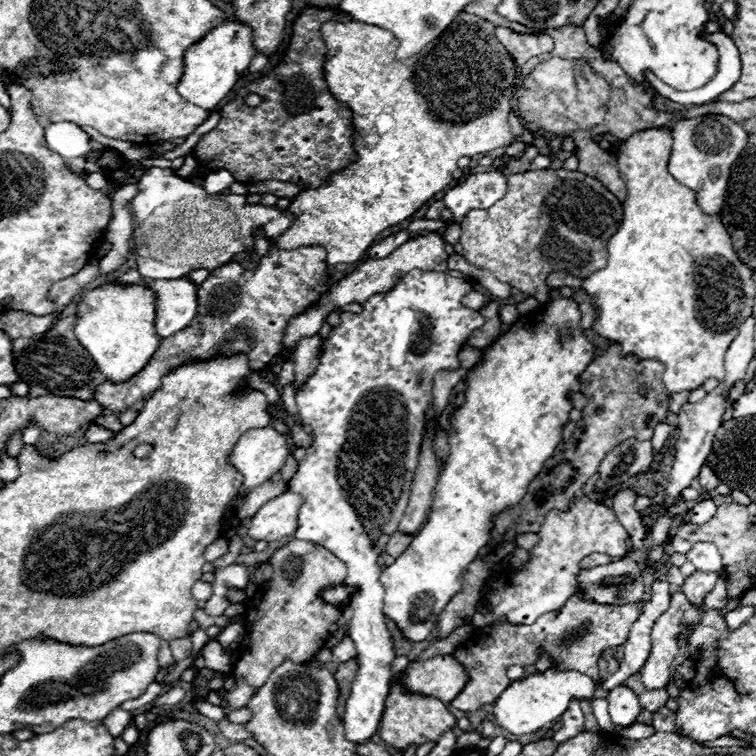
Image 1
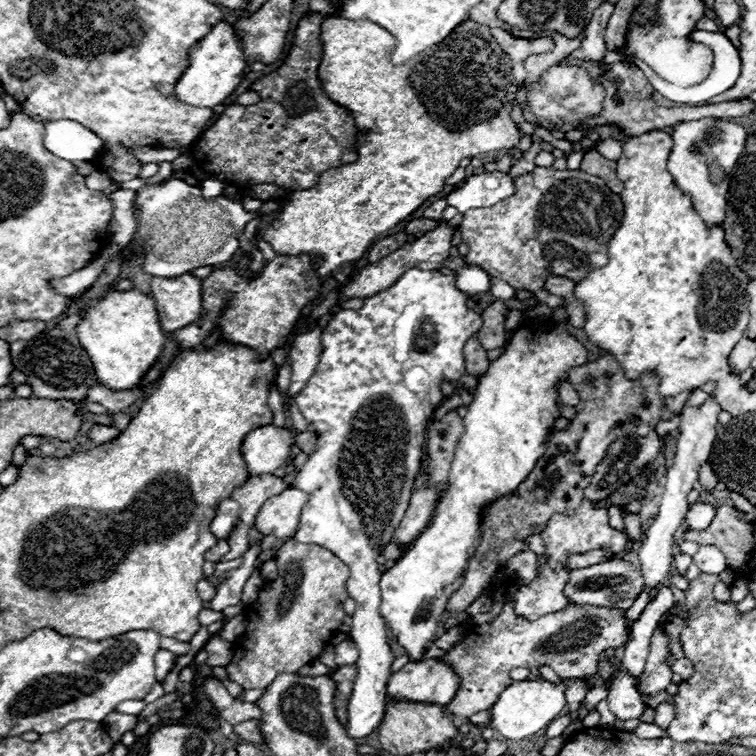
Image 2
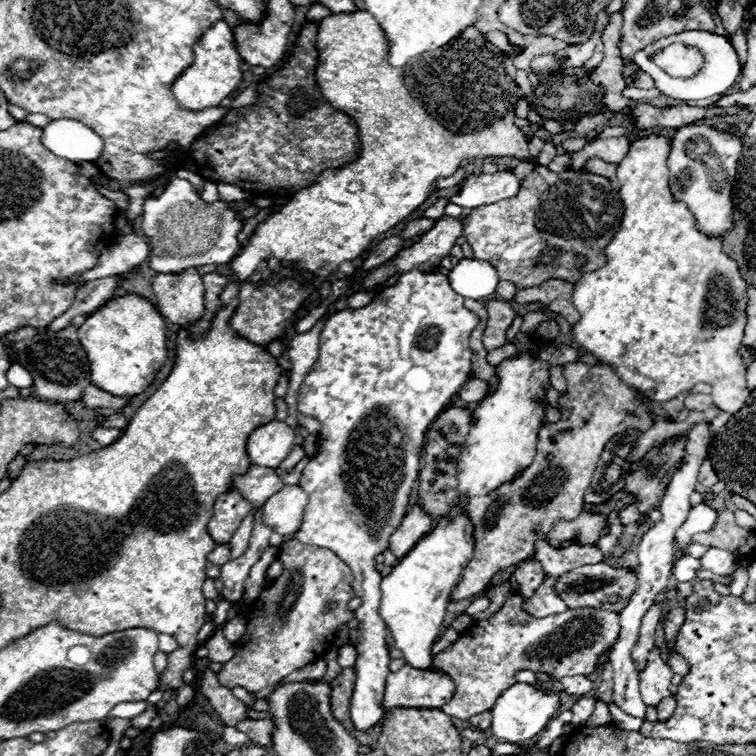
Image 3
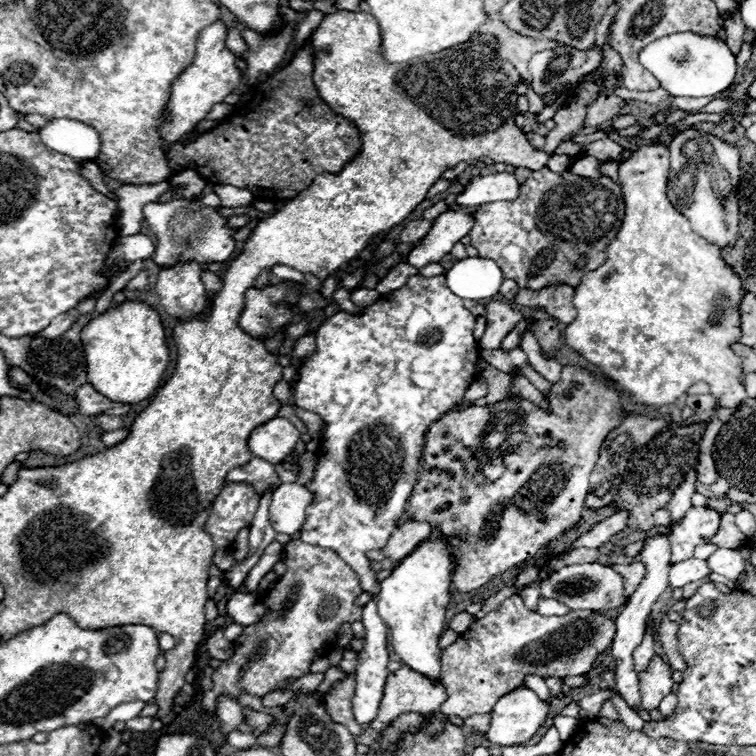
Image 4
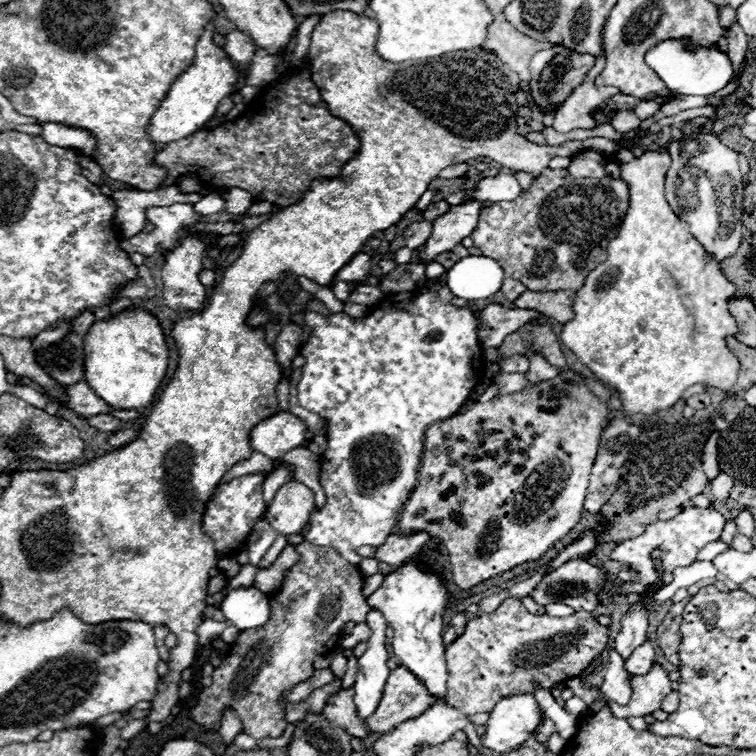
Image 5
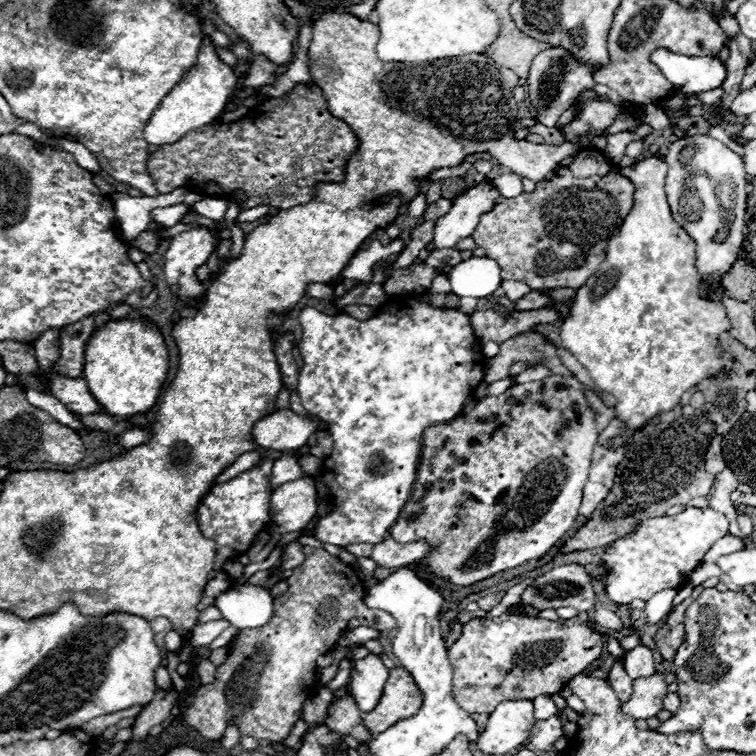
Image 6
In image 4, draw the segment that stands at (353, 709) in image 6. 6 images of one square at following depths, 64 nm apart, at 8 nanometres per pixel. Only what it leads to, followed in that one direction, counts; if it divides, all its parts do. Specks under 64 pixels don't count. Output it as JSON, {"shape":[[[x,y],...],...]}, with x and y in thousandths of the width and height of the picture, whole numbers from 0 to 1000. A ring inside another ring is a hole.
{"shape":[[[458,894],[452,902],[442,905],[439,913],[431,918],[431,944],[437,944],[439,955],[452,958],[463,966],[463,971],[479,971],[479,960],[468,952],[466,944],[466,923],[468,923],[468,894]]]}

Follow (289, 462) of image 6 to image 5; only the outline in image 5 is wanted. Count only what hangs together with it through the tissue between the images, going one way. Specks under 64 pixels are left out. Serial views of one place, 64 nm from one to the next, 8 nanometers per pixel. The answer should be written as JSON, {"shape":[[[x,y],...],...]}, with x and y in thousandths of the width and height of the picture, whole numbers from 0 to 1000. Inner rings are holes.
{"shape":[[[368,614],[360,622],[360,627],[352,632],[352,638],[349,638],[349,661],[352,661],[352,669],[362,659],[365,648],[370,643],[376,643],[381,635],[389,635],[389,622],[381,614]]]}

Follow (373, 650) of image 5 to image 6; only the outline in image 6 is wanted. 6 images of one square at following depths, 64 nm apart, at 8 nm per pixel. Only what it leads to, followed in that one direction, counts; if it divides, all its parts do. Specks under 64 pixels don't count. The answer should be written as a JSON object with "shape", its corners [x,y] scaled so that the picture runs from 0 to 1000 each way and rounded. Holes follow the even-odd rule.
{"shape":[[[487,865],[481,873],[471,873],[468,892],[466,892],[466,923],[479,942],[492,939],[508,913],[513,899],[513,884],[505,873],[495,865]]]}

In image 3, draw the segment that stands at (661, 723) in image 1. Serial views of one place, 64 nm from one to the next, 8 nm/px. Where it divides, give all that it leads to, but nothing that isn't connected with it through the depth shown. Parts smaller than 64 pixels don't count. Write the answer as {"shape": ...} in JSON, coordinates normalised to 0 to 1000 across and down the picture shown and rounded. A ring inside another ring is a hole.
{"shape":[[[892,921],[878,923],[878,926],[868,934],[868,939],[870,939],[870,952],[873,952],[873,955],[884,952],[884,950],[892,944],[892,939],[894,939],[894,923],[892,923]]]}

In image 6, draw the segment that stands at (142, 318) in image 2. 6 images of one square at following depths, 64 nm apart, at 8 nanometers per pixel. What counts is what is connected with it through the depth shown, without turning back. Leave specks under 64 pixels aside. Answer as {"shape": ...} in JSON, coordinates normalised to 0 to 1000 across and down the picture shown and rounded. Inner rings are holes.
{"shape":[[[167,421],[153,423],[153,426],[143,426],[140,431],[127,434],[122,447],[116,450],[108,497],[114,500],[119,519],[124,521],[127,532],[135,537],[138,548],[146,548],[156,556],[167,556],[180,548],[193,548],[206,534],[206,529],[212,524],[214,508],[220,503],[220,492],[222,492],[222,463],[220,463],[220,455],[217,455],[212,437],[198,426],[167,423]]]}

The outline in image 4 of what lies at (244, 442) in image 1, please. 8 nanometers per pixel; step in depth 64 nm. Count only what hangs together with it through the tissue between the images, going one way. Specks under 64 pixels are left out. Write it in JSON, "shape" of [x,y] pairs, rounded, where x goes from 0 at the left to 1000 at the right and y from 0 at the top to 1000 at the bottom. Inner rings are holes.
{"shape":[[[360,553],[349,563],[339,563],[331,574],[328,593],[336,603],[354,608],[357,614],[370,614],[389,595],[399,571],[381,553]]]}

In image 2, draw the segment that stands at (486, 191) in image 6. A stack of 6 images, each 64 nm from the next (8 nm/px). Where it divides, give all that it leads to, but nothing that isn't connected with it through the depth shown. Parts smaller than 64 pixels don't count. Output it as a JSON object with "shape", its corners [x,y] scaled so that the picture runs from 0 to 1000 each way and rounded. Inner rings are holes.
{"shape":[[[582,291],[582,296],[563,307],[558,315],[548,317],[545,323],[534,323],[532,328],[526,328],[524,333],[519,333],[516,339],[505,341],[497,349],[487,349],[481,352],[455,381],[452,381],[452,394],[450,399],[460,397],[460,394],[489,394],[495,389],[500,389],[508,381],[516,381],[537,357],[542,354],[556,354],[556,357],[582,357],[585,347],[593,341],[593,331],[598,328],[598,312],[606,302],[595,299],[590,291]]]}

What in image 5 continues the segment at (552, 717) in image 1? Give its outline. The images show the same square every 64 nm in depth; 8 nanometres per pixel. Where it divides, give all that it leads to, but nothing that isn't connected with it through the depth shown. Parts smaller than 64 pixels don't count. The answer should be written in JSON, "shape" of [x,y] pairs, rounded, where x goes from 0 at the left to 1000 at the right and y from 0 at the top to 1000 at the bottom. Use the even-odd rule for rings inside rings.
{"shape":[[[704,918],[664,923],[648,942],[638,987],[653,995],[688,989],[717,955],[714,937]]]}

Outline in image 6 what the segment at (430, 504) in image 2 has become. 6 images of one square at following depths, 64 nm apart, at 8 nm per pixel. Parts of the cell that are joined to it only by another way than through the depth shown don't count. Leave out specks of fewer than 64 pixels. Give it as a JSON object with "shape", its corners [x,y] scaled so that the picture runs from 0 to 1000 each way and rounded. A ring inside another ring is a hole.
{"shape":[[[516,709],[497,720],[492,728],[492,741],[500,749],[526,754],[526,751],[548,751],[561,735],[563,735],[563,717],[542,717],[542,720],[526,720]]]}

